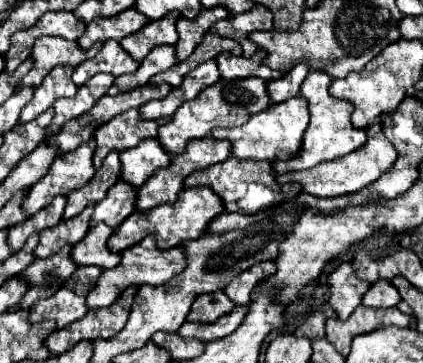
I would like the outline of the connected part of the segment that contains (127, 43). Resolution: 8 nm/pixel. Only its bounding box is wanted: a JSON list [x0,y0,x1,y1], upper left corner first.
[120,17,178,61]

